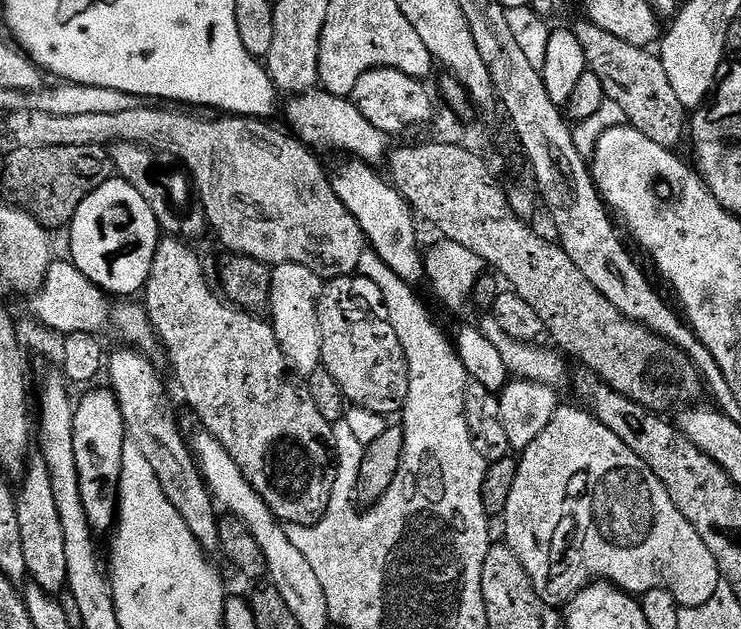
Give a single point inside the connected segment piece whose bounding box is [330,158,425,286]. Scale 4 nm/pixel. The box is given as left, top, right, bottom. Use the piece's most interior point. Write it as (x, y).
(388, 223)

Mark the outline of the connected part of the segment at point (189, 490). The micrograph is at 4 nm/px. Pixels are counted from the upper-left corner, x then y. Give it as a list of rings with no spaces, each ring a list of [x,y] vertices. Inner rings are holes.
[[[120,346],[113,356],[111,353],[107,357],[106,377],[108,376],[109,380],[107,383],[110,385],[110,391],[118,398],[118,410],[122,410],[122,422],[127,439],[134,446],[138,446],[138,450],[142,450],[142,454],[145,455],[146,462],[150,462],[150,467],[154,470],[154,478],[158,478],[170,506],[174,506],[174,510],[178,510],[178,514],[182,514],[182,522],[186,522],[186,526],[190,526],[190,534],[194,534],[194,538],[205,552],[215,553],[220,546],[220,520],[218,515],[216,516],[217,505],[200,475],[196,459],[186,440],[180,437],[179,430],[164,417],[164,388],[160,385],[160,376],[156,373],[155,366],[148,360],[151,359],[145,353],[131,346]]]

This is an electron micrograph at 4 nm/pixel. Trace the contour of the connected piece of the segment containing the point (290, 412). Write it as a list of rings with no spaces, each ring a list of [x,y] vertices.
[[[180,238],[161,239],[150,266],[142,307],[152,323],[159,347],[168,351],[168,360],[176,371],[176,384],[185,402],[204,423],[201,424],[203,431],[222,442],[246,482],[250,482],[276,519],[284,524],[316,524],[326,514],[334,494],[332,487],[336,484],[334,448],[330,443],[332,424],[318,414],[318,406],[314,406],[314,398],[310,398],[307,387],[288,380],[288,362],[278,346],[271,323],[233,306],[217,289],[216,293],[208,285],[204,264],[191,246]]]

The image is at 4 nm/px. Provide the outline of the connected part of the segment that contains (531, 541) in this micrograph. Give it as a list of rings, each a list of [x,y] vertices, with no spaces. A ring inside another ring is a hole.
[[[557,407],[554,418],[526,451],[518,456],[518,478],[510,490],[510,502],[502,517],[504,536],[508,548],[522,562],[526,574],[542,597],[549,595],[552,583],[560,576],[560,564],[569,560],[568,584],[579,590],[590,578],[613,584],[623,592],[643,594],[650,590],[670,590],[681,608],[702,606],[714,598],[722,577],[714,554],[706,550],[706,542],[698,538],[698,530],[682,518],[678,506],[670,498],[666,486],[614,434],[606,430],[591,412],[583,407]]]

